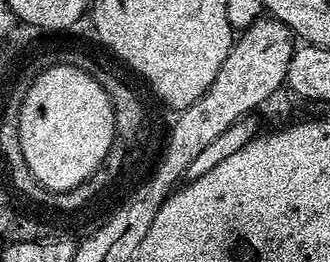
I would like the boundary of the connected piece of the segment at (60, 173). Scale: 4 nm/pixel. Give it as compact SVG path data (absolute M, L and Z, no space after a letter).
M62 63L54 65L52 68L48 68L40 73L29 85L29 91L21 103L20 140L22 141L22 157L26 157L26 165L30 169L30 173L34 173L36 180L38 180L46 190L50 192L72 190L76 186L82 185L82 183L91 177L95 170L102 165L103 158L106 157L115 141L115 117L114 109L111 107L110 97L107 96L102 85L84 68Z

